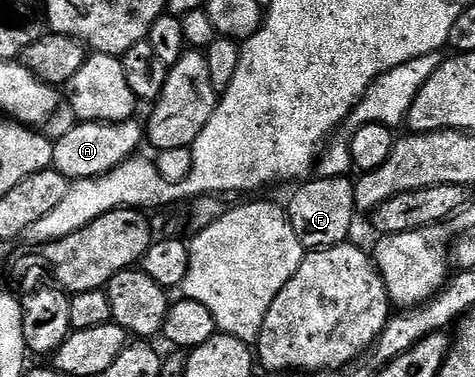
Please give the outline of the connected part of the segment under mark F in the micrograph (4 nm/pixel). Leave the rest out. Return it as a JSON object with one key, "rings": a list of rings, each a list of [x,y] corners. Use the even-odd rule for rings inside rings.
{"rings":[[[317,176],[315,180],[305,180],[305,185],[289,199],[288,205],[286,204],[288,222],[294,227],[294,235],[298,235],[298,239],[308,251],[347,242],[348,232],[352,229],[352,216],[356,217],[358,213],[353,182],[347,176]]]}

